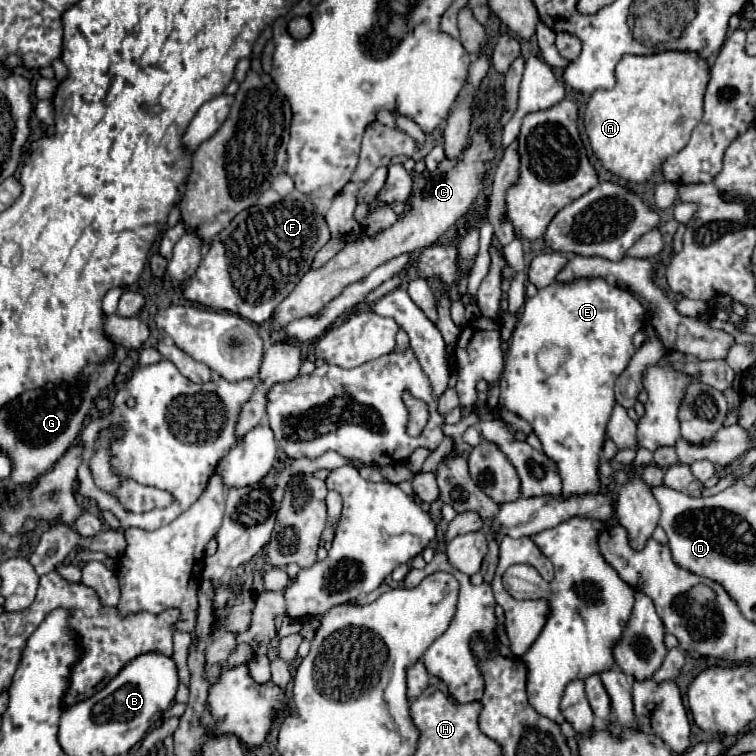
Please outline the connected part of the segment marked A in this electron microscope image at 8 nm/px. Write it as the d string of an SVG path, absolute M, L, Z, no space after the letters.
M661 51L655 55L625 55L617 65L617 85L613 89L599 89L591 95L585 109L585 129L593 147L593 153L605 169L633 181L647 181L661 161L673 153L679 153L691 131L701 121L703 93L709 83L709 63L697 51Z

